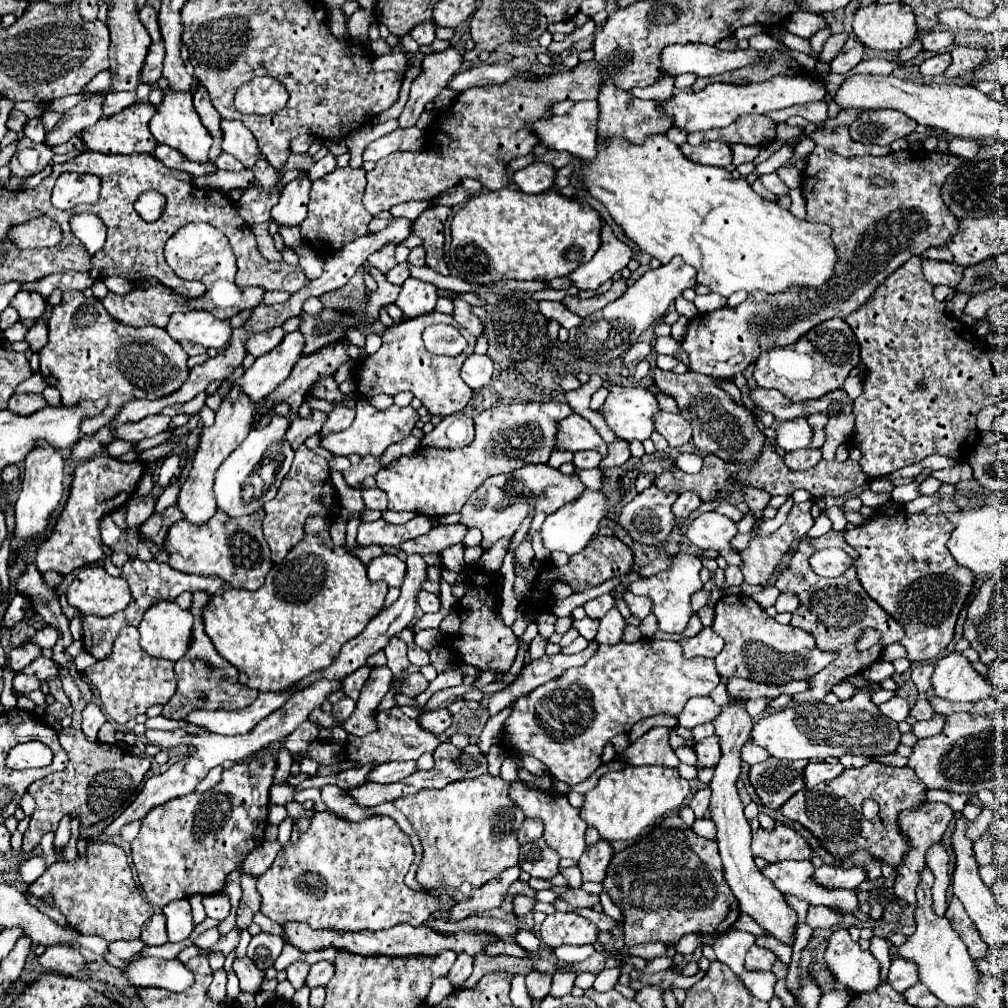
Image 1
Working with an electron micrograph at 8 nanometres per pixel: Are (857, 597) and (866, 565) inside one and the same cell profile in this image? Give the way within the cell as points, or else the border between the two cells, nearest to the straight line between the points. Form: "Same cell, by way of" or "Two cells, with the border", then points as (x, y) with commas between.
Two cells, with the border (853, 565), (855, 565), (857, 578), (865, 592), (889, 616), (892, 616), (899, 624), (903, 625), (905, 635), (899, 643)

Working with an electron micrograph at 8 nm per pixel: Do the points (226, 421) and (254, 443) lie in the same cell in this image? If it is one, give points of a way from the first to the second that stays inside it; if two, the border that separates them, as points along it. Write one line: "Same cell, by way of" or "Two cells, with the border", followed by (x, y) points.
Two cells, with the border (218, 509), (212, 489), (215, 474), (223, 460), (241, 445), (241, 442), (251, 432), (253, 426)

